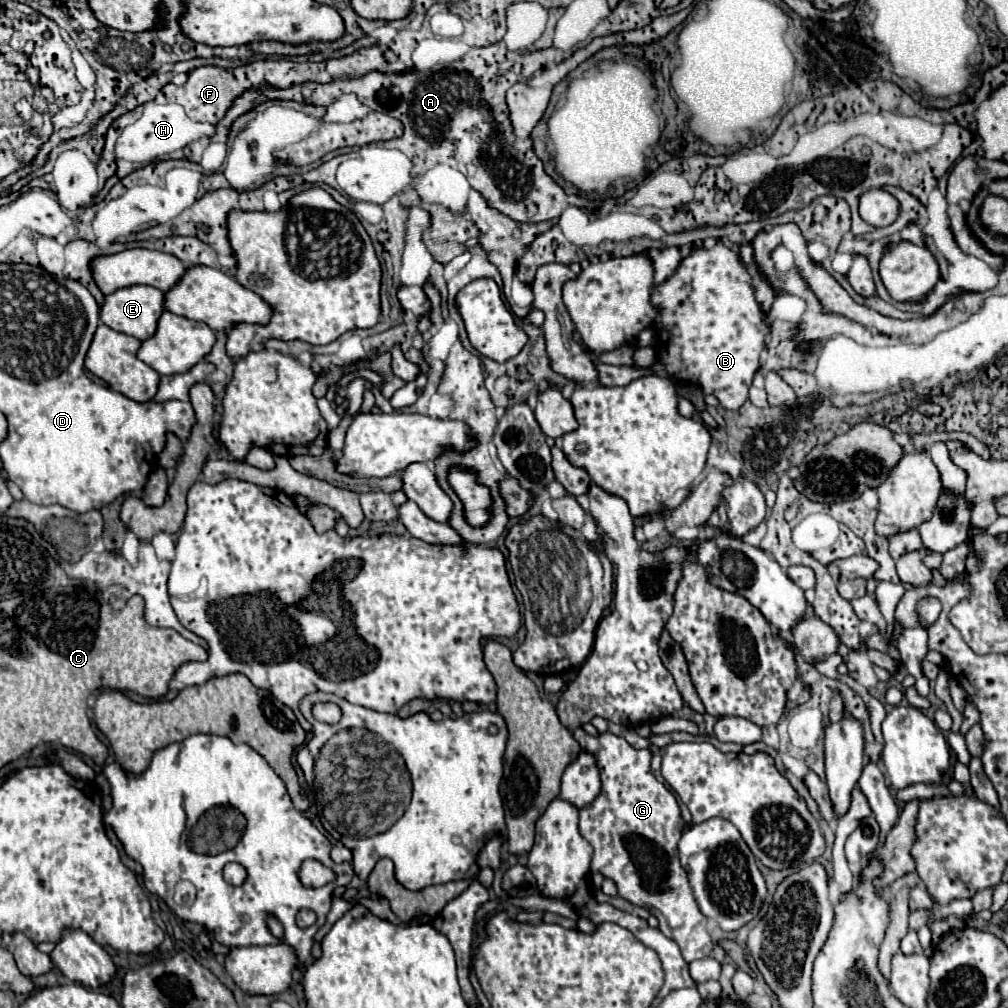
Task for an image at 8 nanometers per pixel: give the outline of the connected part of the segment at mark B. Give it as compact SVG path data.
M722 242L710 250L704 246L692 250L690 256L680 262L674 276L654 286L652 304L662 308L658 316L658 360L668 376L694 382L704 394L714 394L724 408L738 410L748 398L748 388L760 368L760 354L766 348L766 336L770 334L768 316L756 300L752 278L738 252Z

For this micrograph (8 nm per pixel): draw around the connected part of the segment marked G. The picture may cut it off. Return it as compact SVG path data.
M576 728L572 734L584 750L588 750L596 756L596 764L600 768L600 778L602 778L602 790L596 796L596 800L590 806L580 810L580 834L594 848L590 870L600 872L602 876L614 880L618 886L618 894L624 900L628 900L636 906L642 906L652 916L656 916L660 922L660 926L658 926L660 932L678 944L686 962L706 958L712 952L714 944L706 930L706 918L700 912L694 892L690 888L688 874L680 866L680 860L678 860L678 840L680 840L684 828L688 826L688 822L682 820L674 794L662 782L658 782L654 778L654 774L650 770L652 752L648 748L636 750L624 738L614 736L610 732L600 734L600 736L590 736L582 728Z

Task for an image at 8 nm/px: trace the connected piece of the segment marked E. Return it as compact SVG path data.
M128 286L120 288L108 296L104 296L104 304L100 306L100 320L116 332L130 334L138 340L150 338L156 330L156 322L164 312L164 292L152 286Z

